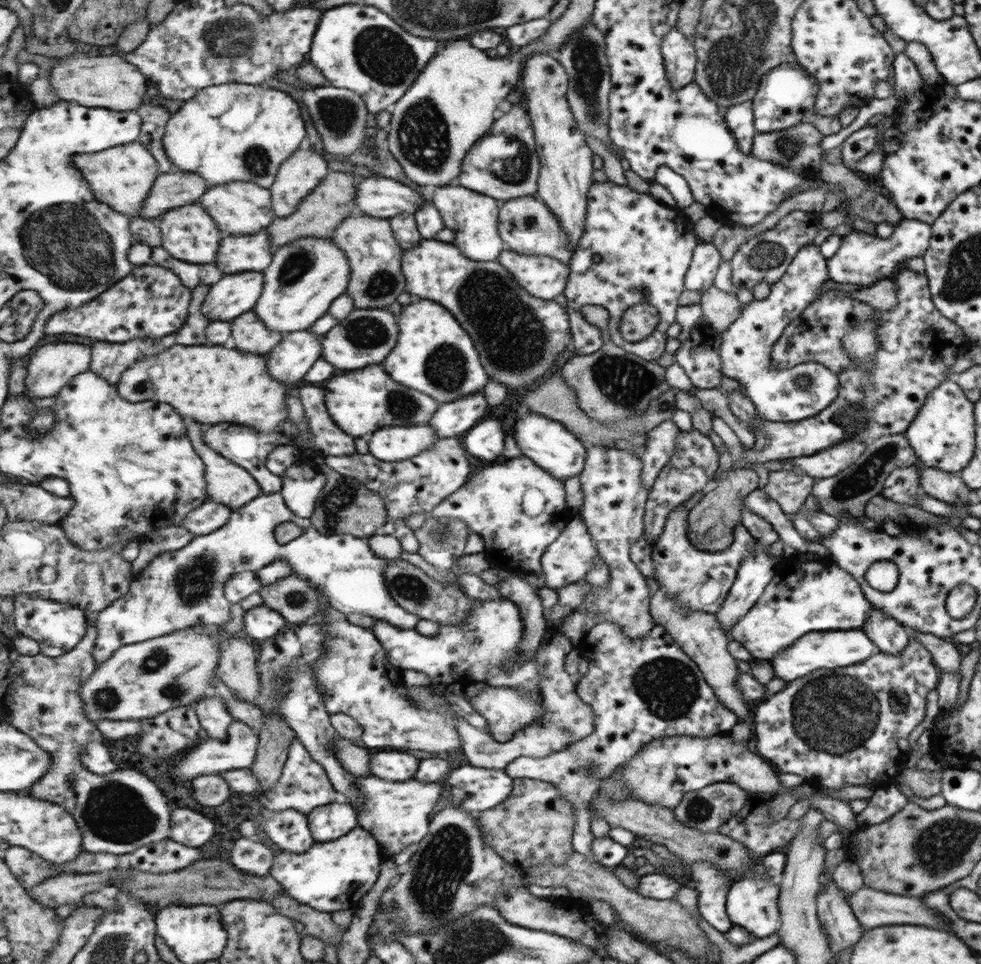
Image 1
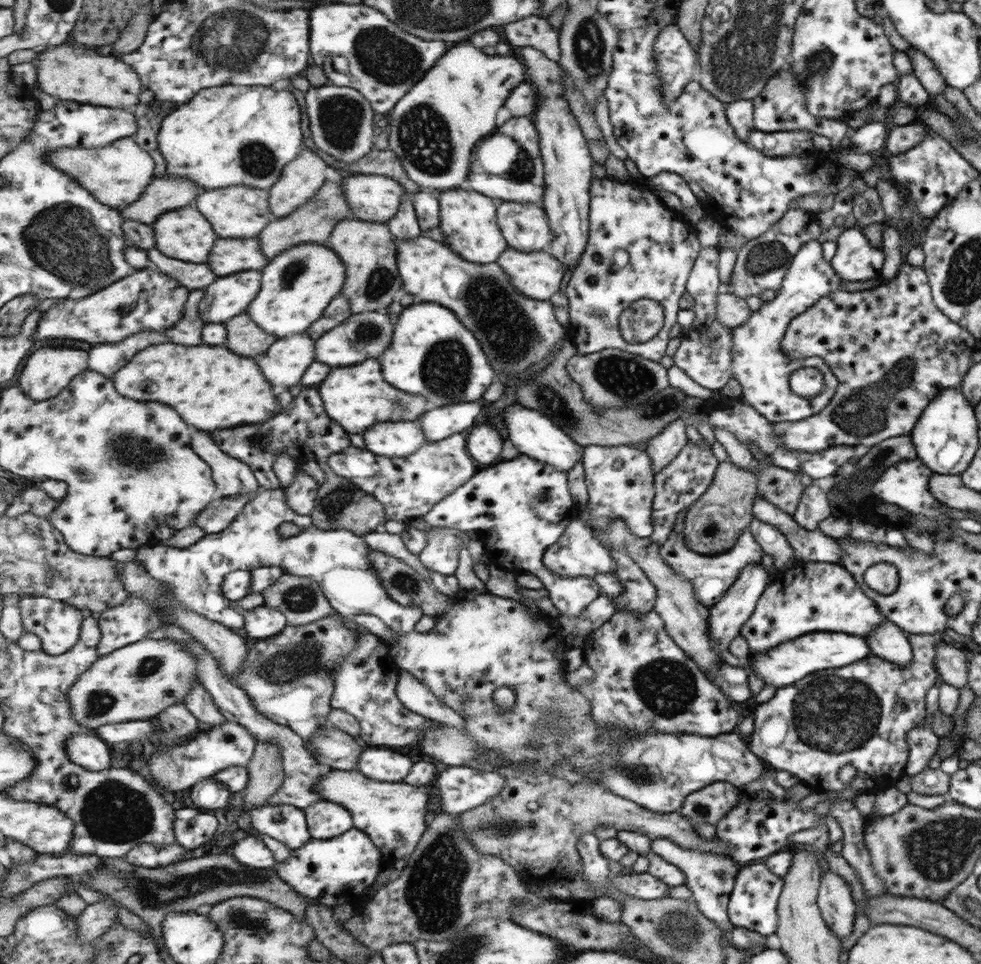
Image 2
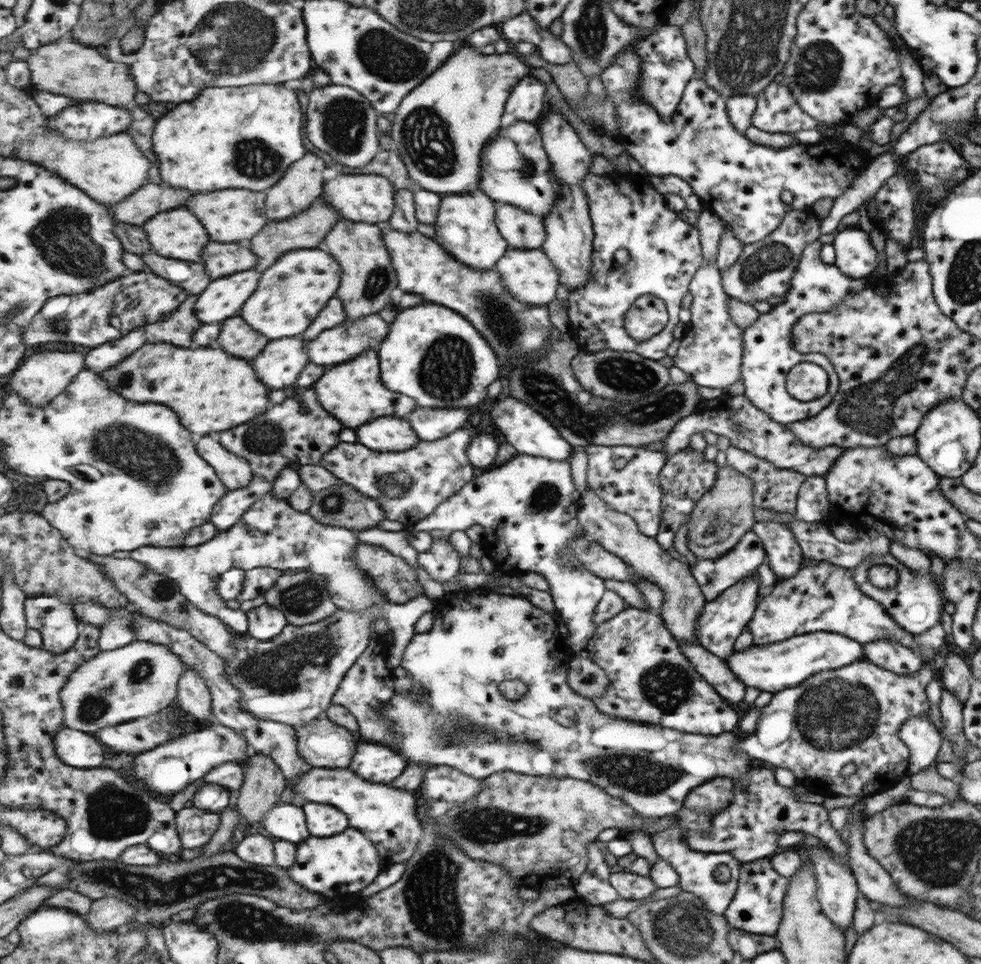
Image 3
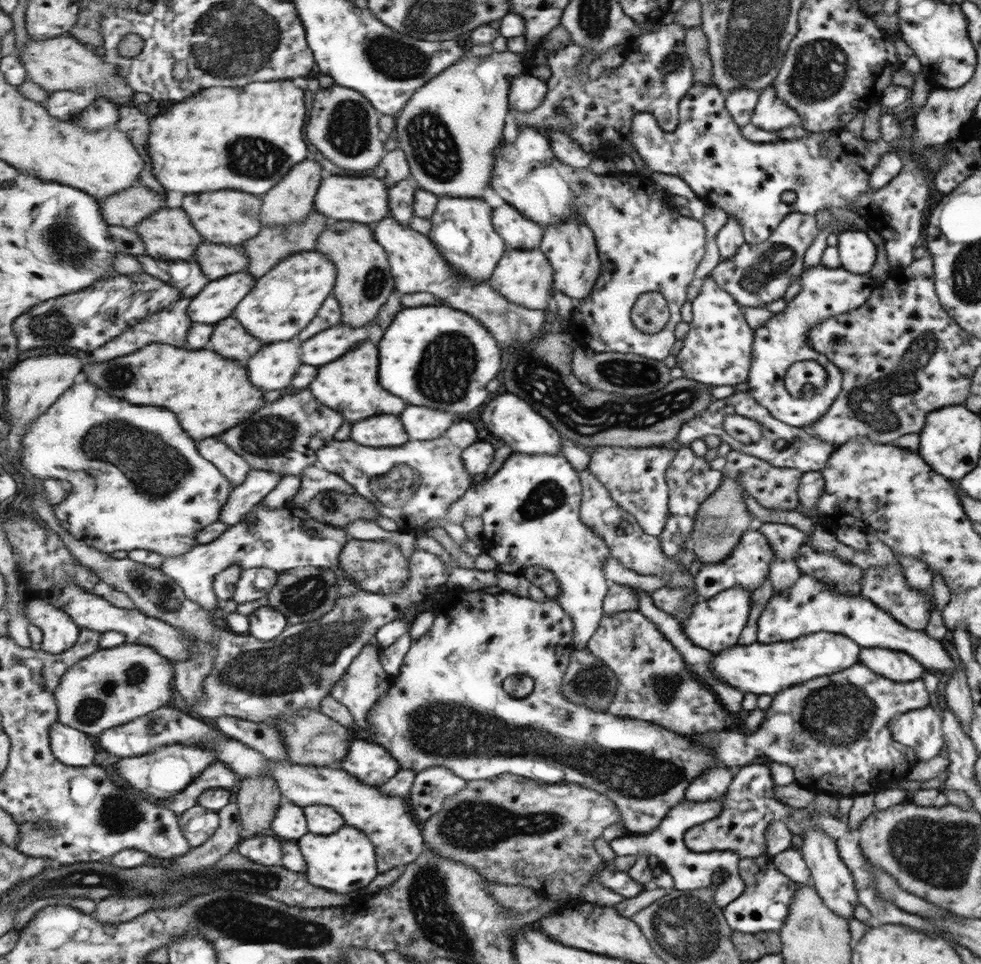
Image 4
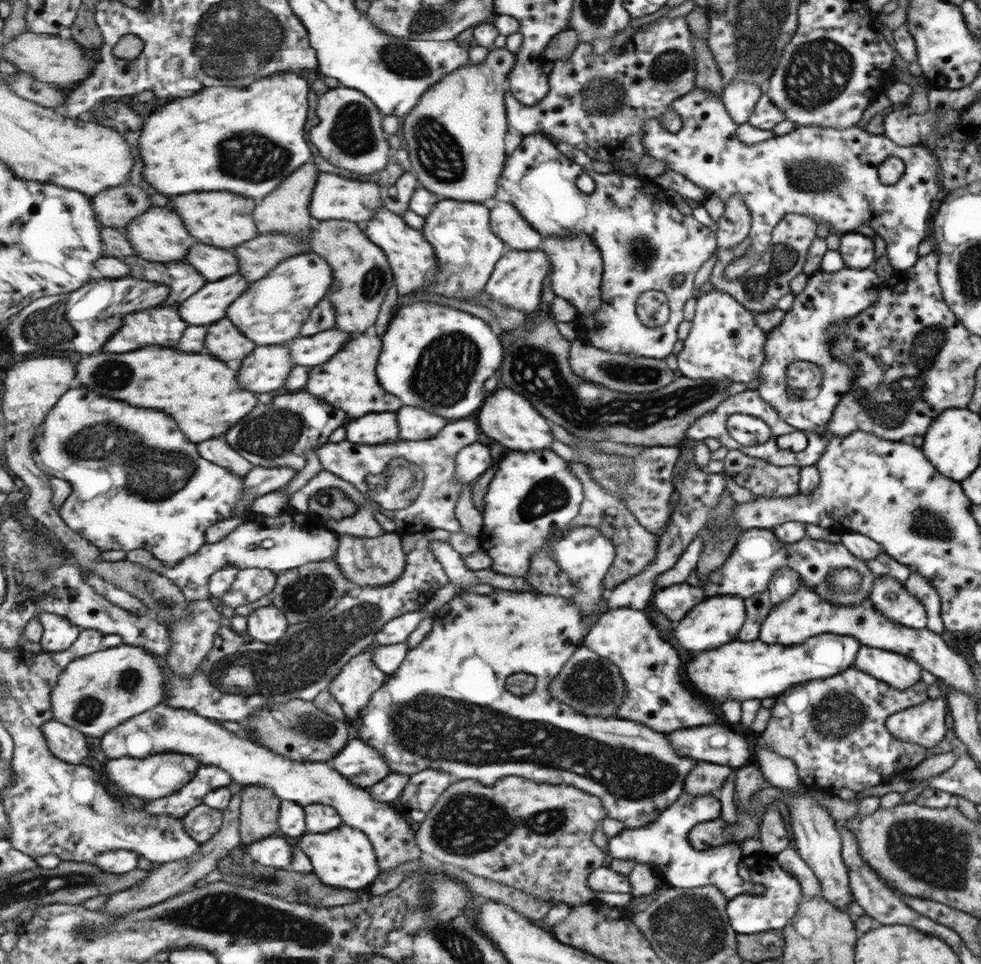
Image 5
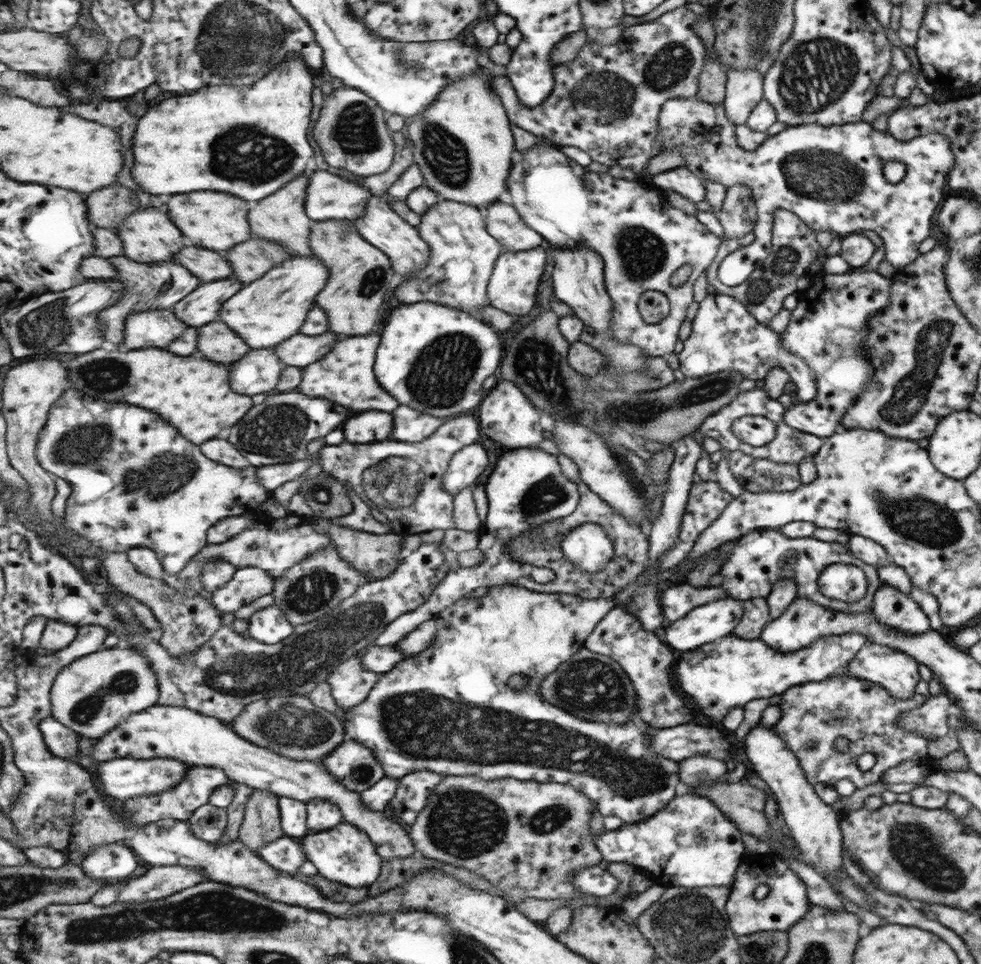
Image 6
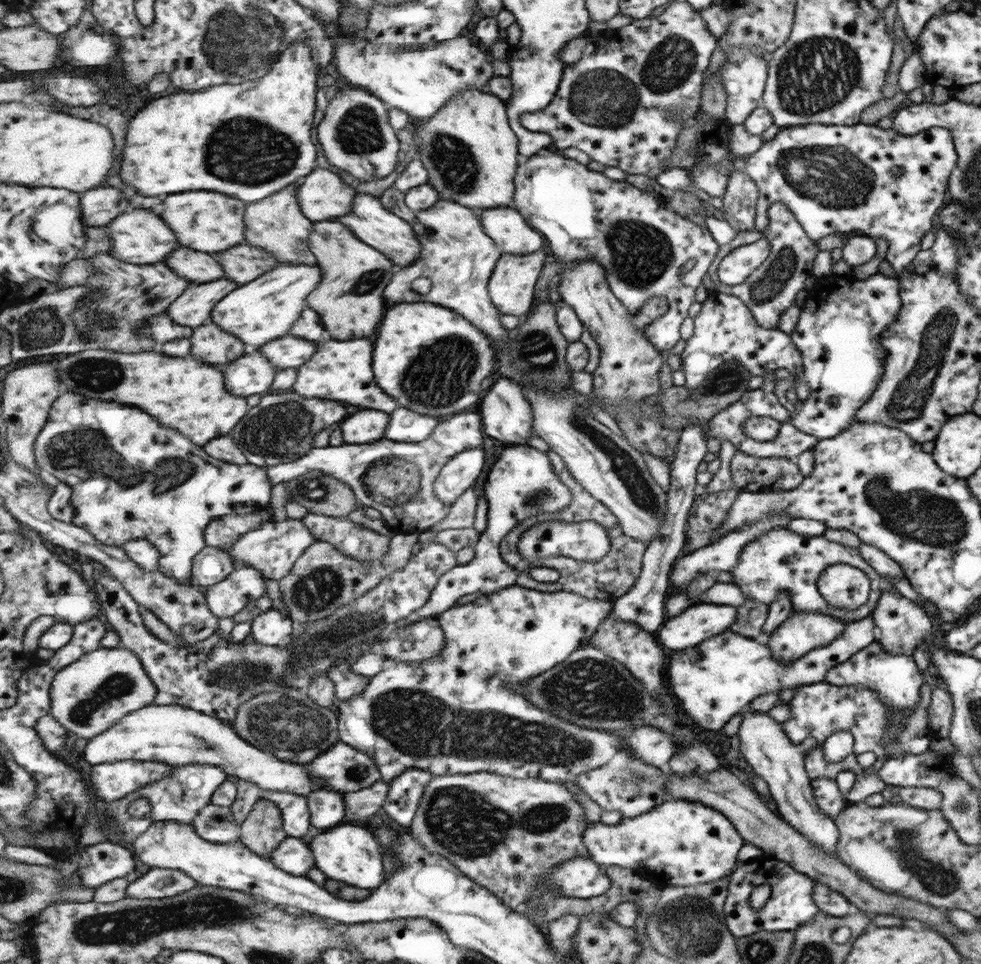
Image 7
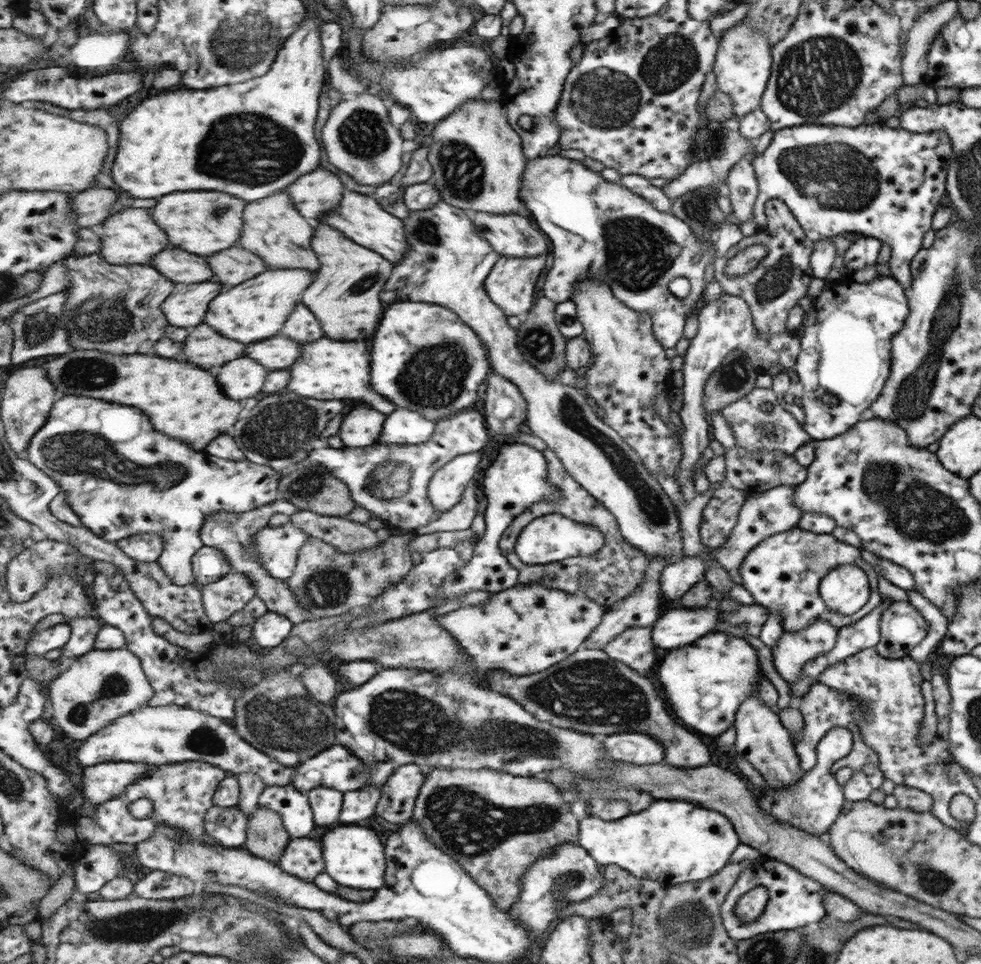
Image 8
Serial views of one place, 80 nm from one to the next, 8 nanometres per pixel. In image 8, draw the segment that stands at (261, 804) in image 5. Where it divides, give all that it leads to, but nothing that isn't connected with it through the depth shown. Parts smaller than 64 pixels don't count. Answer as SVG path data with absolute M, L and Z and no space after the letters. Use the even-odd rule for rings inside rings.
M259 807L251 814L246 849L254 856L280 865L293 838L285 828L282 816L274 810Z

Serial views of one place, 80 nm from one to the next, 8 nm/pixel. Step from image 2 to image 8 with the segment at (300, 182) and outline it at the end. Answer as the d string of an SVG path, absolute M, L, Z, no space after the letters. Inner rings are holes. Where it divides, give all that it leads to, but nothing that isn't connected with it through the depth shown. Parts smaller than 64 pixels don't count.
M287 192L271 196L267 200L257 200L248 203L245 212L245 230L243 240L239 240L241 248L257 254L265 260L269 270L291 269L307 270L315 276L321 269L318 254L313 248L315 226L311 226L295 208L291 206L291 198Z

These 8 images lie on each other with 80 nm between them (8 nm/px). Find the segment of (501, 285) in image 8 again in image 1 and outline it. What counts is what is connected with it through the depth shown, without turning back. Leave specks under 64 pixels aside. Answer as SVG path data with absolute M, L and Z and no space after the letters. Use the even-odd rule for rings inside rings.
M506 248L495 261L514 278L515 284L540 300L551 300L561 294L565 278L570 274L570 268L559 260L547 256L519 255Z

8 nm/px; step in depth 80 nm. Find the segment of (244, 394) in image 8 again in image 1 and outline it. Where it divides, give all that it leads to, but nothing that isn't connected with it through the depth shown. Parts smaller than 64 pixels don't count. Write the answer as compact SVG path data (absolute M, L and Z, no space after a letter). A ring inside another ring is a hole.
M311 329L286 334L279 348L275 348L275 354L269 354L271 374L285 384L303 380L322 357L323 339Z

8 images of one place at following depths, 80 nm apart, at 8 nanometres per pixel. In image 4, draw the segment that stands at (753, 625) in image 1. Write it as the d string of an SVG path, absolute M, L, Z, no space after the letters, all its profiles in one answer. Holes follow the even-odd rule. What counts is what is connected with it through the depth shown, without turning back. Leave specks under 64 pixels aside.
M800 573L793 585L782 592L772 593L768 598L765 608L756 620L756 641L771 644L815 633L847 636L861 648L879 647L907 653L918 660L925 671L942 678L948 678L955 669L961 667L949 659L939 640L933 640L924 631L907 628L866 597L851 591L836 593L829 585L819 582L814 576Z

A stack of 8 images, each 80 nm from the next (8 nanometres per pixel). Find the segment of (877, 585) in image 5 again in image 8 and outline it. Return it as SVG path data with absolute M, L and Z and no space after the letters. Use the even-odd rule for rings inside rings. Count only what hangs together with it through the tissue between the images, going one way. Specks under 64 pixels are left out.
M892 601L887 603L885 611L882 612L880 620L880 639L874 646L878 655L882 657L901 659L910 654L913 647L917 647L926 636L929 630L927 621L922 617L921 613L907 601Z

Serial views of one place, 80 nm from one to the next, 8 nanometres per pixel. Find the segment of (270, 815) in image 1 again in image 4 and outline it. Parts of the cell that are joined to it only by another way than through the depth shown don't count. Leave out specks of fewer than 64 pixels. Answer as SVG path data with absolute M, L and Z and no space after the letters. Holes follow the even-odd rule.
M283 800L275 815L273 828L275 836L281 840L302 839L310 832L306 809L289 801Z

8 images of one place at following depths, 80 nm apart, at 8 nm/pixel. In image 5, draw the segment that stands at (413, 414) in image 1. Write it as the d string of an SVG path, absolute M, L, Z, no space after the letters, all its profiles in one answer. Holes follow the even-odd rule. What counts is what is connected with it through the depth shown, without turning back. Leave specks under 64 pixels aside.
M367 336L351 340L351 344L347 344L347 348L343 348L343 352L335 356L335 360L331 360L331 364L323 364L323 368L313 368L307 390L315 392L315 396L327 400L335 408L343 408L353 418L361 418L369 412L401 410L403 402L397 396L383 390L379 380L375 382L375 366L381 354L381 342L381 338Z

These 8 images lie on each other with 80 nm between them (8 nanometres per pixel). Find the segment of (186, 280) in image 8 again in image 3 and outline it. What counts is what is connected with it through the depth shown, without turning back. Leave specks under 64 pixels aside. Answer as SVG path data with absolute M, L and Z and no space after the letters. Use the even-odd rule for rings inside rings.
M211 242L207 246L207 252L203 252L207 273L211 278L223 278L239 272L245 272L257 267L259 258L249 246L243 244L223 244L223 242Z

